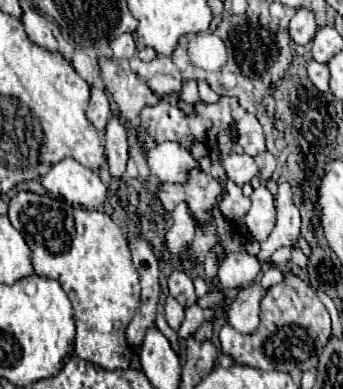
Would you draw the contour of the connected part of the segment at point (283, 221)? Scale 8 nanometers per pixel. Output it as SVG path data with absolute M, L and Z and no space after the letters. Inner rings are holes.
M289 183L279 185L279 191L275 195L275 209L277 209L275 229L271 231L267 241L261 243L261 253L259 253L261 263L265 263L271 257L271 253L281 247L293 249L297 239L301 237L301 217L299 217L299 209L291 199Z

